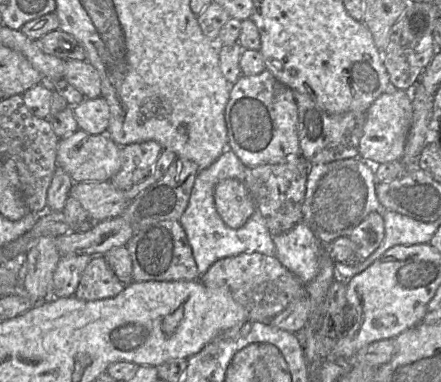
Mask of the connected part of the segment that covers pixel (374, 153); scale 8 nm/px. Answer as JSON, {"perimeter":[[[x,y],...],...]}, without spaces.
{"perimeter":[[[396,90],[380,95],[365,113],[363,133],[359,142],[359,157],[376,163],[400,160],[413,116],[411,93],[409,90]]]}

